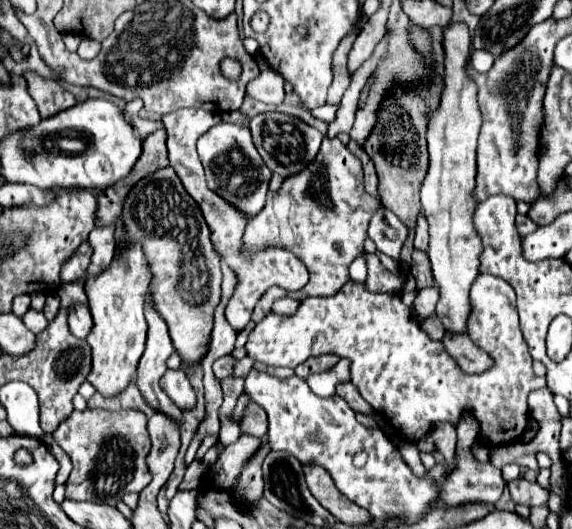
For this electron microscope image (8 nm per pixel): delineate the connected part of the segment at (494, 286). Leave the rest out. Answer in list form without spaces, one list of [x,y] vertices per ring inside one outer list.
[[[481,275],[471,287],[471,317],[469,317],[469,337],[471,341],[487,351],[495,365],[481,373],[481,375],[465,375],[459,365],[453,361],[453,357],[445,351],[443,343],[431,341],[427,333],[421,331],[419,323],[413,319],[413,313],[401,303],[401,297],[395,293],[371,293],[365,286],[359,286],[359,282],[349,280],[337,295],[333,297],[309,297],[303,299],[297,313],[293,317],[283,317],[277,313],[269,313],[261,323],[255,325],[255,329],[249,333],[249,339],[245,343],[247,355],[263,361],[269,367],[291,367],[295,369],[299,363],[307,361],[309,357],[319,357],[325,353],[333,353],[337,357],[349,359],[349,373],[351,383],[357,387],[361,397],[379,411],[407,441],[417,443],[423,435],[429,433],[431,425],[439,421],[457,423],[463,411],[473,411],[481,435],[491,441],[493,445],[499,443],[511,443],[521,439],[525,425],[527,425],[527,395],[535,389],[541,389],[547,385],[545,377],[537,377],[533,373],[533,359],[527,351],[523,333],[519,329],[519,317],[515,307],[515,291],[513,287],[493,275]]]

